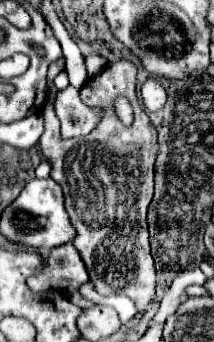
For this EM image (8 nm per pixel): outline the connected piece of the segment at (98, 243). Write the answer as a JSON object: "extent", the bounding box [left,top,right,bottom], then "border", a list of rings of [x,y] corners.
{"extent":[40,60,158,312],"border":[[[120,60],[116,64],[106,66],[102,74],[86,82],[86,86],[80,90],[80,98],[88,106],[100,106],[100,104],[110,106],[116,96],[126,96],[134,108],[134,124],[130,128],[122,126],[122,122],[116,120],[114,112],[108,110],[102,122],[96,126],[96,130],[92,130],[84,140],[64,140],[60,138],[58,132],[54,132],[54,126],[44,126],[44,134],[40,136],[40,150],[46,156],[46,160],[52,164],[50,176],[64,190],[66,210],[72,226],[78,232],[72,244],[78,248],[82,260],[86,262],[90,282],[100,294],[124,294],[132,298],[138,312],[144,312],[146,306],[152,302],[154,288],[156,288],[156,268],[150,254],[146,212],[154,194],[154,160],[158,154],[158,132],[150,124],[146,112],[138,102],[137,72],[137,66],[132,62]]]}

